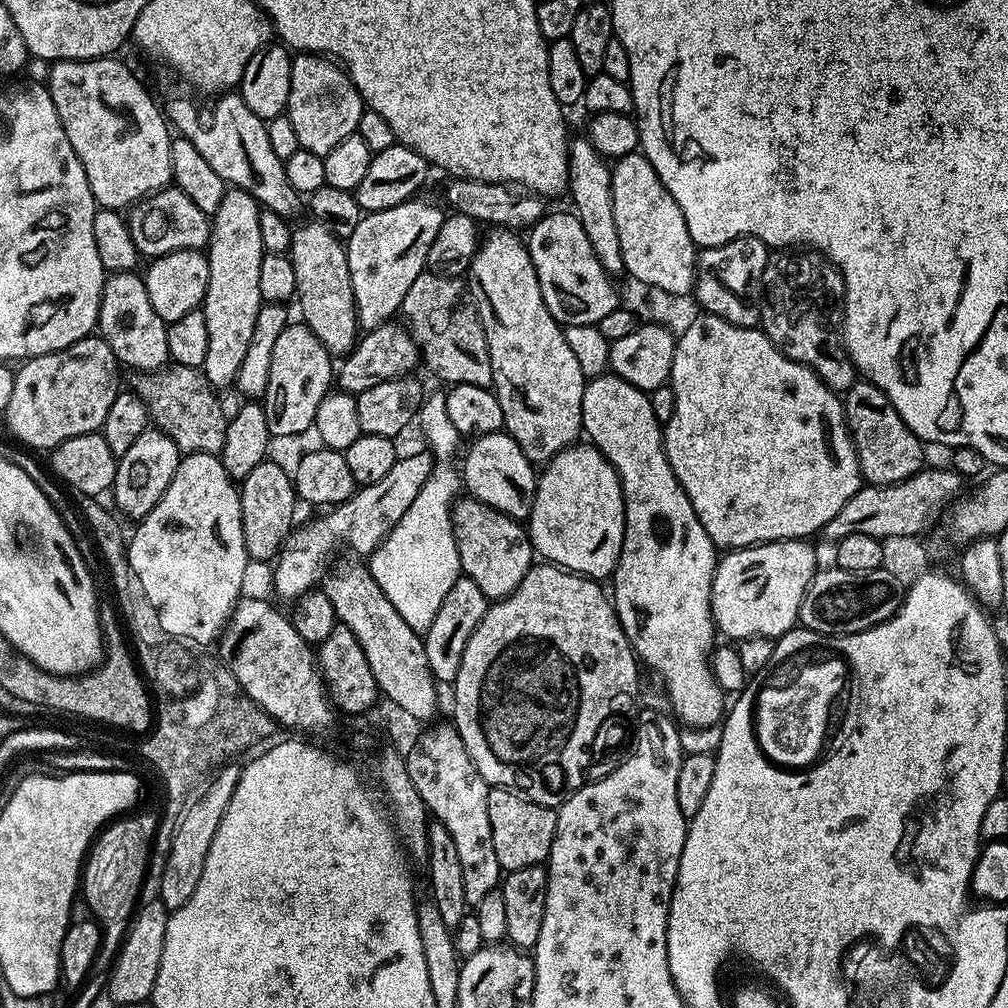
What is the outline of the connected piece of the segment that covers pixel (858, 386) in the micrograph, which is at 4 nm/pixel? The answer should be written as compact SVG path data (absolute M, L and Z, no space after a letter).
M867 378L857 379L856 384L850 386L848 392L843 393L842 399L844 402L844 420L848 423L848 432L852 436L852 445L856 447L856 457L860 463L860 474L867 483L897 484L906 478L910 478L925 467L925 445L912 433L910 426L906 426L906 422L902 422L898 410L890 402L890 398L886 398L886 394L882 390L878 390L878 386L874 386L871 380Z

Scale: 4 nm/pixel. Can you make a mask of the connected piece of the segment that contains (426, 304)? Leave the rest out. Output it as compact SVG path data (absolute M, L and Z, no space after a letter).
M424 271L410 286L400 312L405 318L403 321L408 333L421 351L423 363L427 364L428 372L433 377L450 386L464 384L491 387L493 366L485 330L471 287L465 279Z

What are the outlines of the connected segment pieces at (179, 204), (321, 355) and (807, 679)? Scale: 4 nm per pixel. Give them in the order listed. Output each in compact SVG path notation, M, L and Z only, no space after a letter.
M169 186L153 192L150 196L127 209L126 221L134 246L138 246L141 257L155 258L178 250L207 249L208 239L212 237L212 222L209 213L198 210L181 188Z
M290 322L274 341L274 354L270 354L270 382L262 397L266 423L272 438L300 436L316 422L318 402L328 395L334 384L334 360L326 346L303 322Z
M839 659L836 660L824 660L821 664L802 669L796 681L785 688L759 689L754 713L756 739L764 755L773 764L792 770L814 770L817 765L828 764L833 754L839 751L835 739L824 740L824 727L830 724L828 707L840 692L840 684L836 679L846 672L845 665Z

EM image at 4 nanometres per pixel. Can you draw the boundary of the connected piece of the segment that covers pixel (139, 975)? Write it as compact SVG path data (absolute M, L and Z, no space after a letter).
M160 900L141 903L133 915L107 977L109 980L106 993L117 1006L126 1006L130 1002L145 1002L151 997L154 982L158 978L158 966L162 962L164 939L168 936L169 919L169 909L164 908Z

